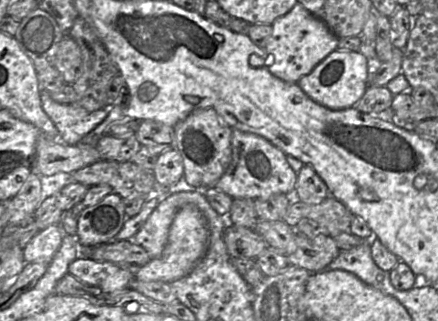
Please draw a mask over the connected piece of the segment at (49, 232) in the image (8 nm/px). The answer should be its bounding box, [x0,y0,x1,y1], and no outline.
[23,225,62,264]

